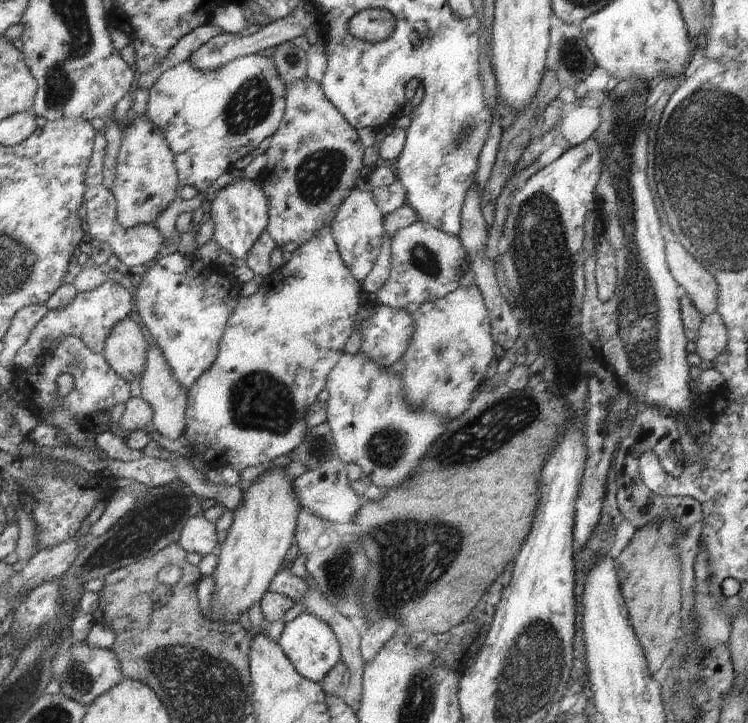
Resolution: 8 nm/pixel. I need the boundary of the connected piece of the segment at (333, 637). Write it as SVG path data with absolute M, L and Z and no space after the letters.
M302 613L296 620L287 622L279 643L291 657L296 668L317 683L322 683L344 658L343 644L334 628L312 613Z

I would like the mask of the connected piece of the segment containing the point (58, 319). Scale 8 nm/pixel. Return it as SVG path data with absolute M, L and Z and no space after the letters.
M110 279L96 290L79 293L72 303L60 310L51 310L38 324L28 344L20 349L16 359L17 366L25 369L40 364L47 355L47 351L42 346L46 338L56 340L60 344L66 337L77 336L82 338L92 350L104 354L112 331L119 322L132 318L132 314L134 314L134 296L114 279Z

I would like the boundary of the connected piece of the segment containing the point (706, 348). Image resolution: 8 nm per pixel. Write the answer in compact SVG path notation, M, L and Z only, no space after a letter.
M716 312L703 317L699 326L699 333L694 341L696 354L702 360L713 361L721 352L727 349L727 328Z

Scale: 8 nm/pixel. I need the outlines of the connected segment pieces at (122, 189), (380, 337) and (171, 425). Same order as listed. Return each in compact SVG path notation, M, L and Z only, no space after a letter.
M147 115L124 125L123 147L118 163L118 180L113 191L117 196L119 221L131 229L153 225L180 196L182 181L175 152L167 134Z
M362 304L361 308L372 307L375 309L375 312L372 317L362 323L362 326L356 325L356 330L360 328L362 335L362 348L360 348L359 352L374 359L380 365L390 367L392 364L396 364L398 360L405 358L405 354L408 352L416 332L415 318L413 317L413 312L408 308L397 309L390 305L383 305Z
M154 342L149 345L147 352L147 367L141 381L142 397L144 397L155 410L154 428L172 440L186 436L187 410L189 407L189 390L177 379L176 373L167 361L161 346Z

